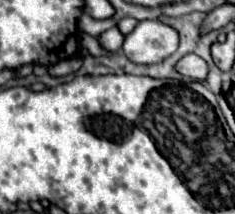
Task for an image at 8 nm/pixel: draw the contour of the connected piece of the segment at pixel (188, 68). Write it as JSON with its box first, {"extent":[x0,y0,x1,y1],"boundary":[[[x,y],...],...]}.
{"extent":[177,55,209,81],"boundary":[[[185,55],[179,63],[177,63],[177,69],[181,75],[185,77],[191,77],[195,81],[205,81],[207,79],[207,73],[209,73],[209,65],[197,57],[197,55]]]}

